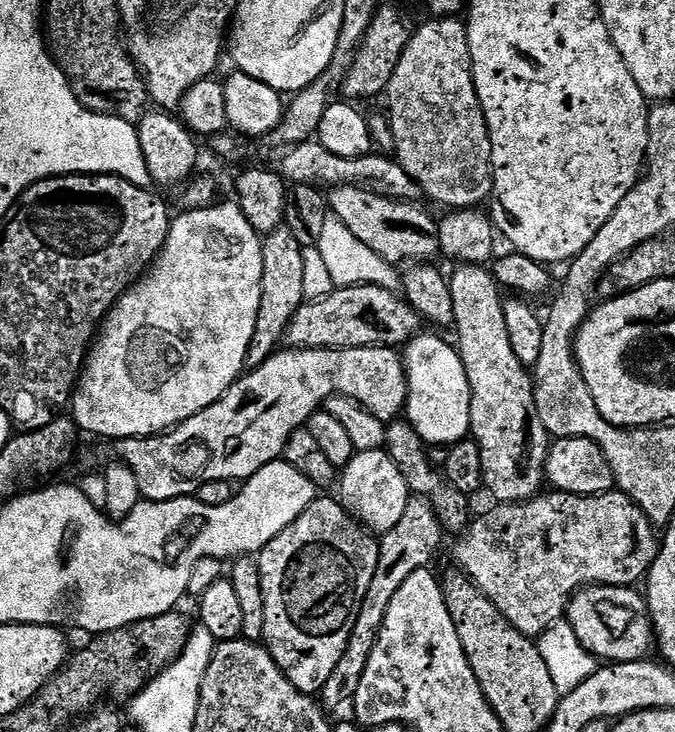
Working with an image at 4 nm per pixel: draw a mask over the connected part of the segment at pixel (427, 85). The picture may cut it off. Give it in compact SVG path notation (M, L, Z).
M435 17L429 21L413 31L402 58L398 58L394 78L388 83L386 115L392 127L394 159L434 203L445 204L448 210L472 210L492 194L492 143L473 82L468 29L457 17Z

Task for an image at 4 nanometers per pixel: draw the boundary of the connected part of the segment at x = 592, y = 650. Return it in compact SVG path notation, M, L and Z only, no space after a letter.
M602 584L599 586L584 586L568 601L566 619L569 626L574 630L578 642L597 661L621 664L631 660L643 660L649 655L648 647L654 644L652 630L652 618L648 614L648 606L643 595L636 593L637 589L632 586L617 586L615 584Z

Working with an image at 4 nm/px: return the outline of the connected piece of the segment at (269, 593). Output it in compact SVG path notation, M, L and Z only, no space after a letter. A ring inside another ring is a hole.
M317 498L289 528L282 530L282 534L278 534L258 553L260 573L262 574L262 598L264 599L263 647L267 648L269 654L274 658L274 662L280 667L282 674L286 676L290 683L298 691L305 692L307 696L315 697L326 686L326 678L330 678L330 674L334 674L334 666L338 662L338 658L342 658L342 654L350 642L350 634L354 630L354 622L358 618L358 610L362 606L362 598L366 598L366 590L370 586L370 578L374 578L374 566L378 566L379 549L379 543L352 519L351 514L342 507L339 499L323 500L323 498Z

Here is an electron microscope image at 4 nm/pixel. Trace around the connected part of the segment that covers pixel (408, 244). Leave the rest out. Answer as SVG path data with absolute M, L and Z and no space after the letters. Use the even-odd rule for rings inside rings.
M338 186L327 193L326 199L329 213L339 218L342 226L346 226L358 242L370 246L370 250L387 264L400 266L405 262L428 262L433 259L432 255L437 255L437 221L432 221L431 214L423 212L419 203L382 198L358 186Z

